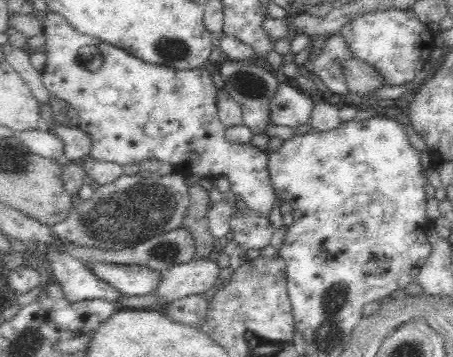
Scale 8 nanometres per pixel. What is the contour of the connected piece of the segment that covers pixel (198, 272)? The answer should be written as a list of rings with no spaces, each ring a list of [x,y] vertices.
[[[193,258],[184,264],[174,265],[161,272],[161,283],[154,289],[162,301],[172,302],[190,295],[202,294],[211,289],[223,268],[208,259]]]

